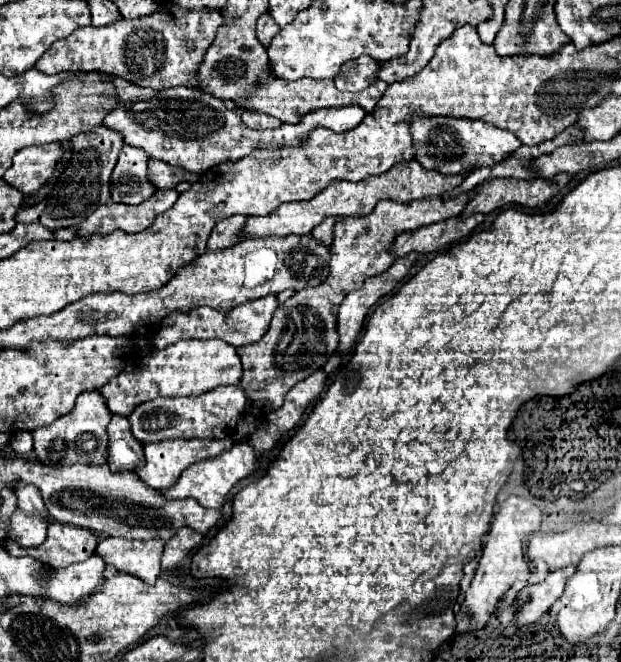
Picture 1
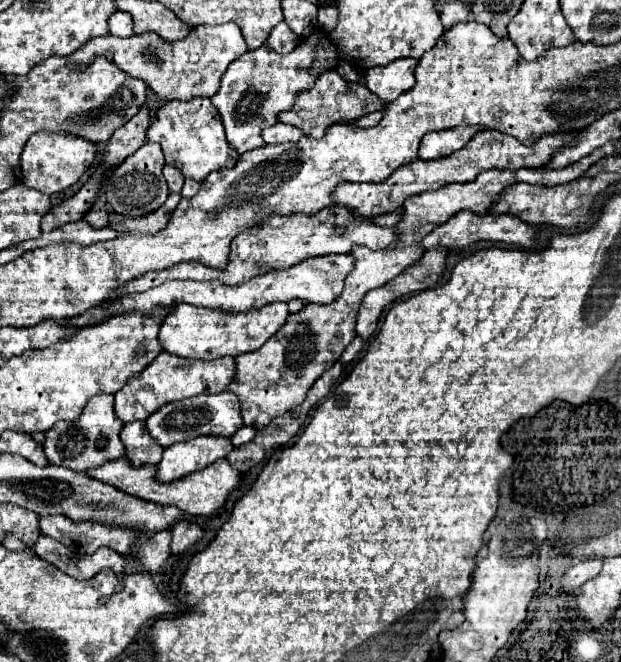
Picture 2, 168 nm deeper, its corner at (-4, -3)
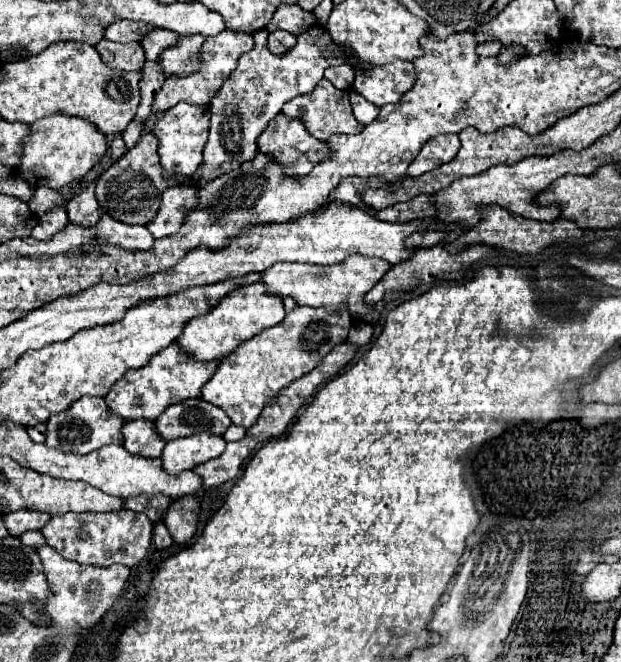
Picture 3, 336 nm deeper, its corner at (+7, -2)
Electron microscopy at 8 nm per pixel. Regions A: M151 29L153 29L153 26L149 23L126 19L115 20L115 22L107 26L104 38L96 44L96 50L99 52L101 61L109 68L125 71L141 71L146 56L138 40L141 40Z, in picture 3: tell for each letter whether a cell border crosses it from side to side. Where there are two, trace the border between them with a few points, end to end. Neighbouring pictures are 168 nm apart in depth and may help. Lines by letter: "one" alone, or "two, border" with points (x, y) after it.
A: two, border (104, 38), (120, 42), (137, 41)

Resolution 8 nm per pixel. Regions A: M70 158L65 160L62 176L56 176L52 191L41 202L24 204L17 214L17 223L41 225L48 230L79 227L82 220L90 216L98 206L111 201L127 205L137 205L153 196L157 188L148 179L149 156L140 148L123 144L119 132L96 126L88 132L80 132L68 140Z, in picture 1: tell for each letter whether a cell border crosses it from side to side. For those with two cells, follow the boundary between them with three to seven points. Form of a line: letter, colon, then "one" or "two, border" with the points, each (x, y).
A: two, border (125, 145), (118, 151), (117, 159), (110, 174), (109, 192), (111, 200)

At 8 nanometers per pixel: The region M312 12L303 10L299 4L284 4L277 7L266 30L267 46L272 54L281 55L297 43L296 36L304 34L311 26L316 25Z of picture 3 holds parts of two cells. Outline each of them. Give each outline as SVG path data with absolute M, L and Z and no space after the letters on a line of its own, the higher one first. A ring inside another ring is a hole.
M283 3L283 5L277 7L268 26L266 26L266 30L285 30L294 34L294 36L299 36L316 24L316 18L312 12L303 10L299 4Z
M285 30L268 31L267 46L272 54L281 55L286 53L287 50L290 50L296 43L296 36Z

